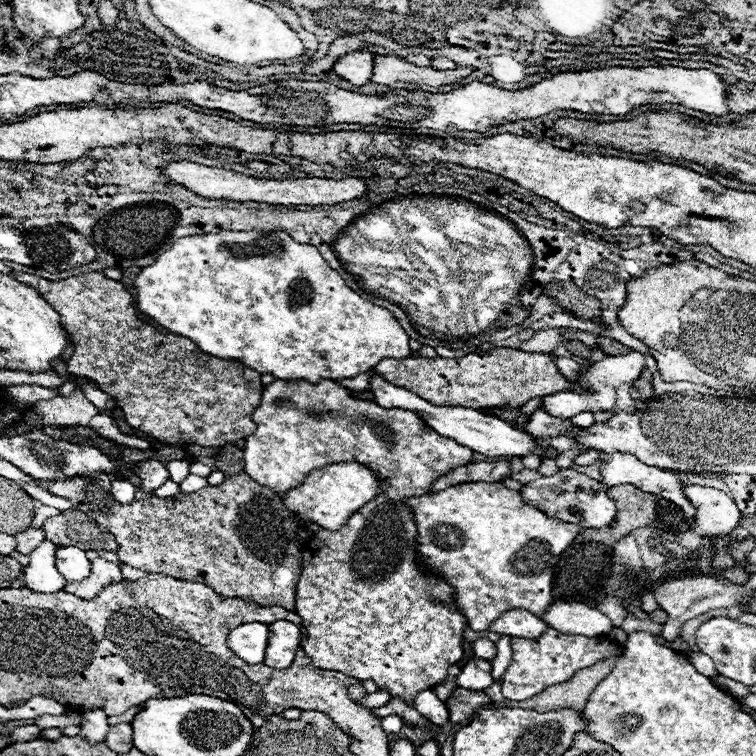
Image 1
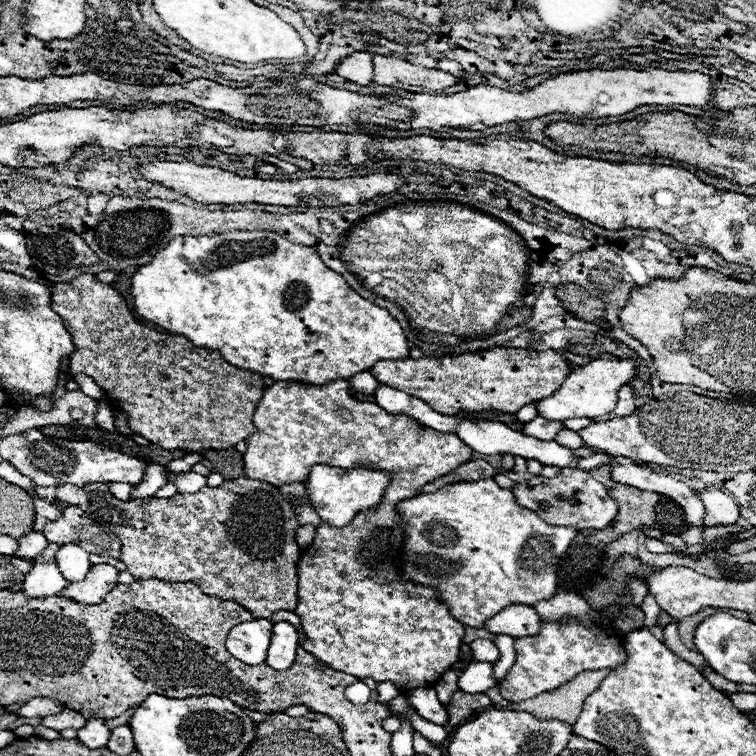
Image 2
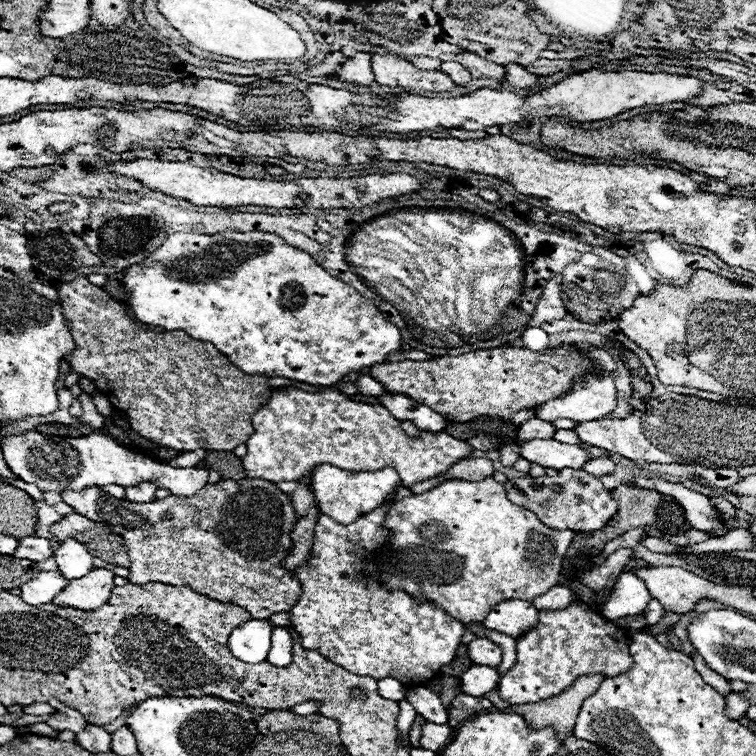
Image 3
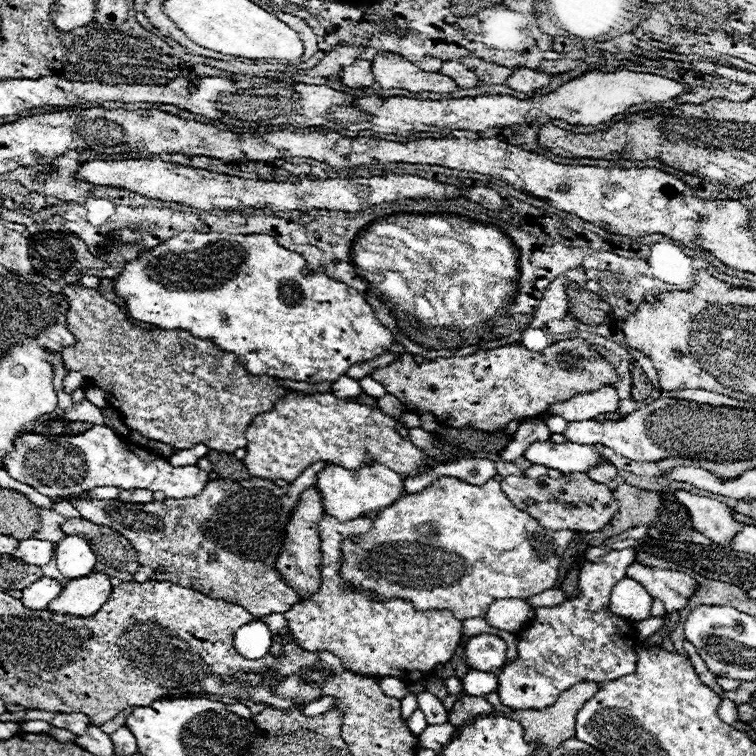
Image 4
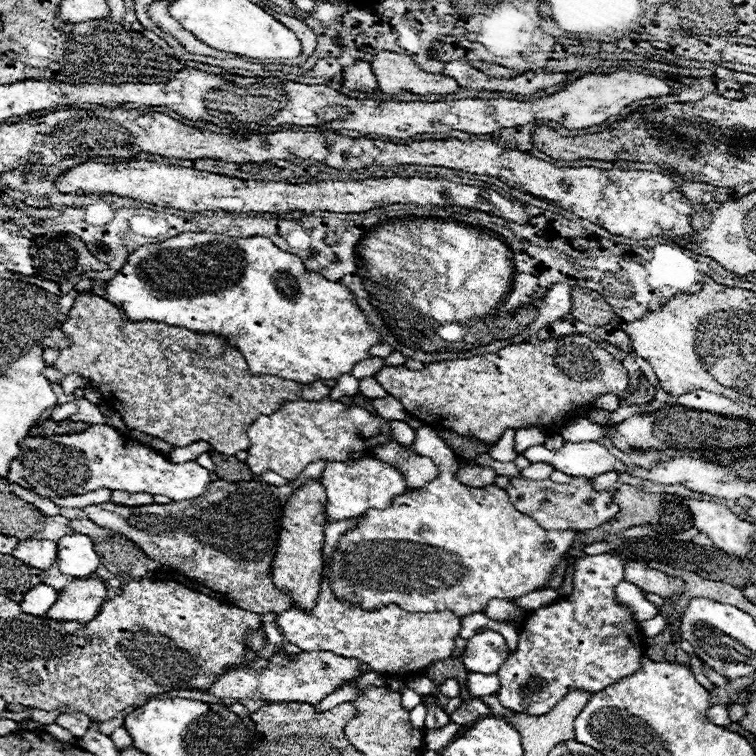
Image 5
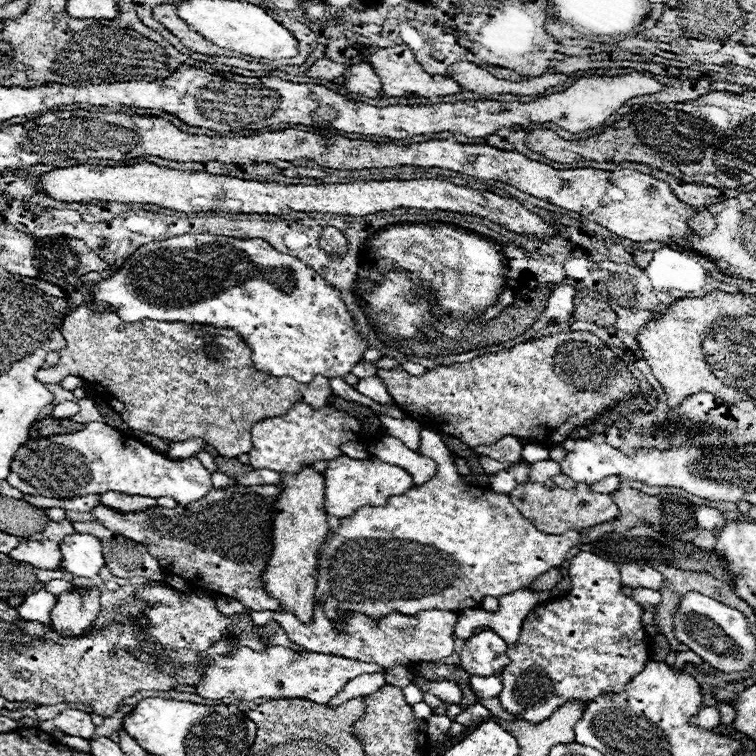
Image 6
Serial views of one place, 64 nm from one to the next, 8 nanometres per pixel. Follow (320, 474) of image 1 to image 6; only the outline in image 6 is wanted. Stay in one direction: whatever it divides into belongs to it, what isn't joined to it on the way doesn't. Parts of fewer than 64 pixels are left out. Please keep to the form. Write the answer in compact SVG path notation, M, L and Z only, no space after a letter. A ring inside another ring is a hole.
M340 456L330 460L326 472L322 474L326 482L326 512L336 518L346 518L362 506L386 506L390 496L404 494L412 488L412 478L406 470L386 464L374 456L364 460L354 460L348 456Z

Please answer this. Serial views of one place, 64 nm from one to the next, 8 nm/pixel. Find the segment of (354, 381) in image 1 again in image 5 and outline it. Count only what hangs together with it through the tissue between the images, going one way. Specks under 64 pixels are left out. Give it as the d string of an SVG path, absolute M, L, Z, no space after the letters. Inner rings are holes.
M370 376L370 378L362 378L360 380L360 394L368 396L368 398L384 398L386 390Z

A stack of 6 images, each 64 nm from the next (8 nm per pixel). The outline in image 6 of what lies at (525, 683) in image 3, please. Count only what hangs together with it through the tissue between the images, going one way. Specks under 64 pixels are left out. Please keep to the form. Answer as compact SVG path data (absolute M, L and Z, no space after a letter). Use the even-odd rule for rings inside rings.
M578 552L570 564L572 590L542 606L536 606L524 620L520 638L514 646L510 646L510 664L502 670L502 692L498 700L504 710L512 712L516 718L526 718L528 722L542 722L542 718L550 718L550 714L562 706L562 702L582 698L582 702L590 702L596 696L606 692L624 690L626 682L642 672L644 664L650 660L648 654L648 636L644 632L640 614L642 608L638 602L620 594L620 572L618 564L606 560L598 554Z

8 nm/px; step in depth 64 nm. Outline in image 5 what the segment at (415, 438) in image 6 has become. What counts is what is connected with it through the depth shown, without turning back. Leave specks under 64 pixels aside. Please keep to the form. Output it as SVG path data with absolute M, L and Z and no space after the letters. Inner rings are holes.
M390 420L390 428L394 430L394 438L400 444L412 446L412 442L414 442L414 428L410 428L406 422L400 422L400 420Z

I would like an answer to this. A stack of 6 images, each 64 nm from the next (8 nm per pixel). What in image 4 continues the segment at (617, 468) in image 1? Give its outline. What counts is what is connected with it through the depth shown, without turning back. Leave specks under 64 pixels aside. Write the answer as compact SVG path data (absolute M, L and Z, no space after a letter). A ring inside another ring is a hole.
M674 490L672 492L678 502L688 510L692 528L708 536L712 542L726 546L728 540L744 526L732 518L732 510L712 498L698 496L686 490Z

